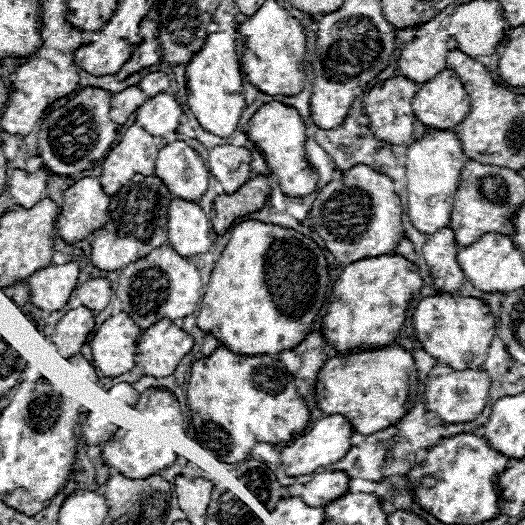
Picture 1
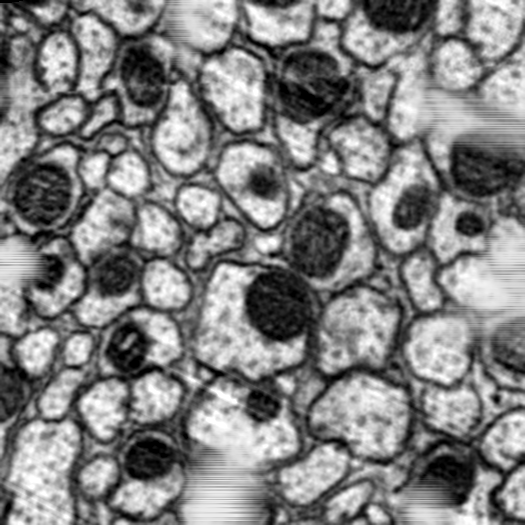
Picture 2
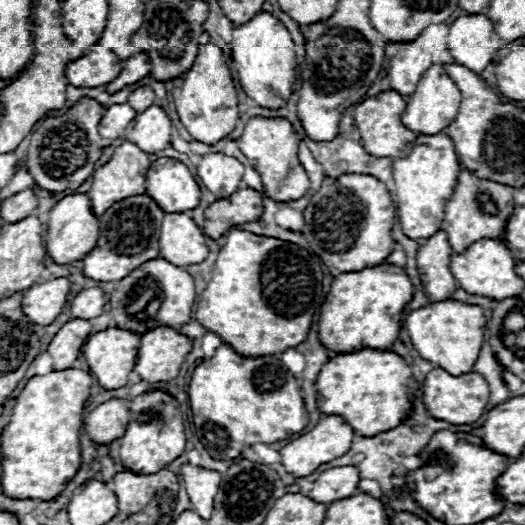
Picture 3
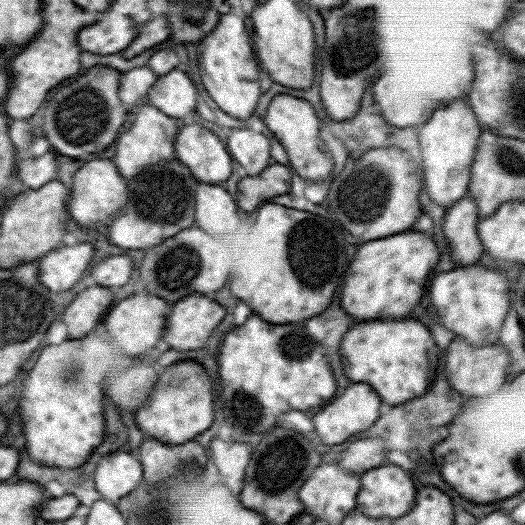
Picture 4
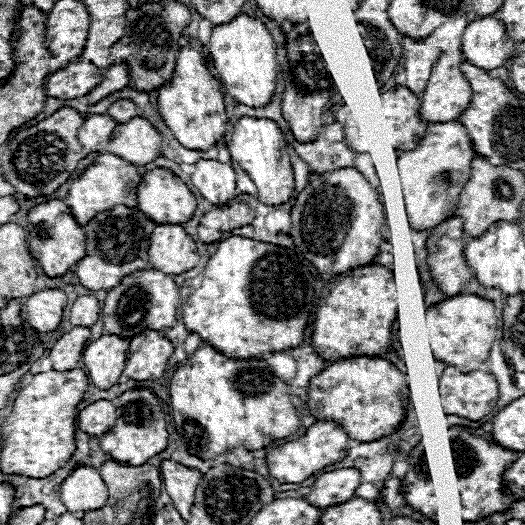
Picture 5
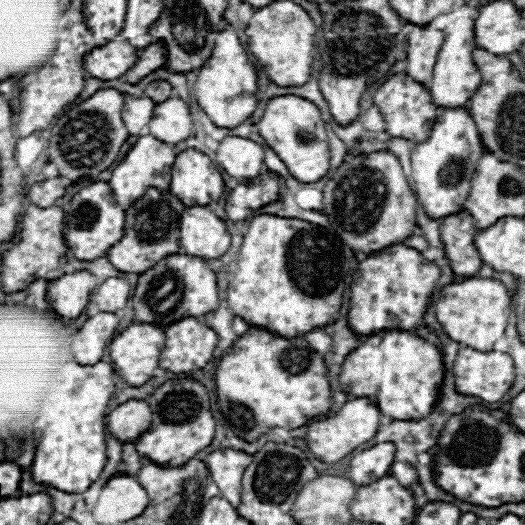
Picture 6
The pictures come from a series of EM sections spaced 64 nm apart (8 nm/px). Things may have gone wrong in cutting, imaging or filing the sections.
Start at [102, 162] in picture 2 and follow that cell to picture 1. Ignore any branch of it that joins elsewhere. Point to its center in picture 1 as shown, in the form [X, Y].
[124, 104]

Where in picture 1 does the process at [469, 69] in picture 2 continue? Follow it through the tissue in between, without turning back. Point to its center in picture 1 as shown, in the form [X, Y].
[480, 26]

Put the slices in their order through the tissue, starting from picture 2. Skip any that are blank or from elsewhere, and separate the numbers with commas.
2, 6, 5, 3, 4, 1

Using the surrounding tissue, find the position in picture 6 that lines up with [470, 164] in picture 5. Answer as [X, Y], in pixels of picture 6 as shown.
[477, 161]

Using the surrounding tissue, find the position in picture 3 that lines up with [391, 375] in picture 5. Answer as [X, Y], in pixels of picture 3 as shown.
[399, 368]

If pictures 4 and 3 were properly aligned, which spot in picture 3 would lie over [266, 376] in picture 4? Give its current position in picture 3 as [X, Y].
[235, 409]

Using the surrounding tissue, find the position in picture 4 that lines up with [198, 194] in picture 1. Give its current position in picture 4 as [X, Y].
[222, 177]

